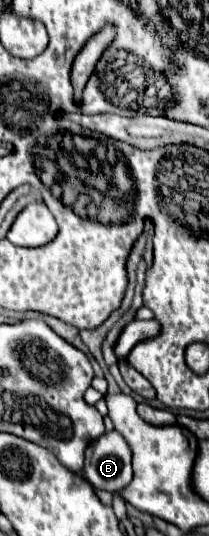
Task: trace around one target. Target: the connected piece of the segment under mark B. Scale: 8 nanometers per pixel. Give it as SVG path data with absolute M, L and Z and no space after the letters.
M116 431L104 433L86 449L84 477L102 491L122 491L132 481L130 447Z

